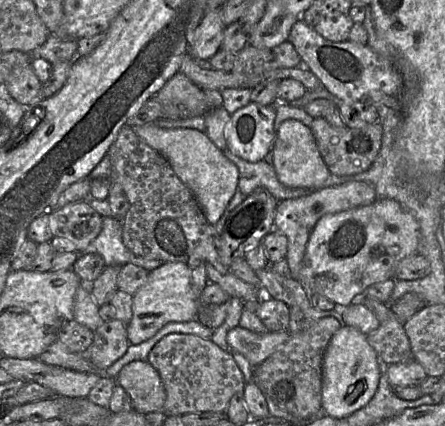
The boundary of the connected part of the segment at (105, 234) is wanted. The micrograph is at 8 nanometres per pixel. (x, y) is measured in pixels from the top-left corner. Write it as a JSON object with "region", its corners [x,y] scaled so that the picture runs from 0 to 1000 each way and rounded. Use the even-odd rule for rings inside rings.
{"region":[[[231,509],[222,552],[180,596],[220,596],[238,624],[288,617],[315,624],[330,636],[355,629],[366,617],[357,610],[328,608],[299,596],[274,563],[274,519],[258,509]]]}

